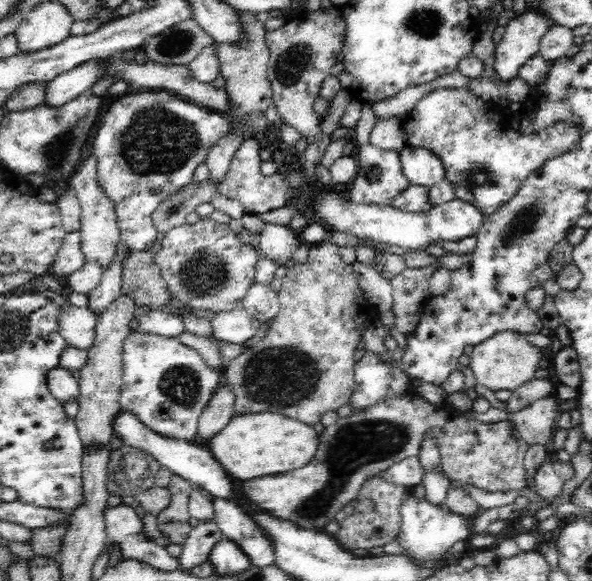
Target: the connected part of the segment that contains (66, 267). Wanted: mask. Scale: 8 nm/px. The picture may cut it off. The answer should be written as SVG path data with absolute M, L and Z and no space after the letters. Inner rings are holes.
M80 231L66 233L64 244L53 262L50 275L64 283L73 272L80 270L85 264Z

